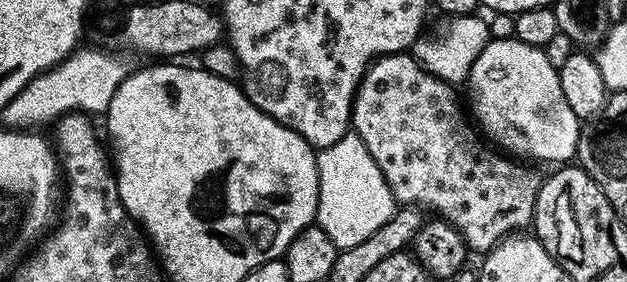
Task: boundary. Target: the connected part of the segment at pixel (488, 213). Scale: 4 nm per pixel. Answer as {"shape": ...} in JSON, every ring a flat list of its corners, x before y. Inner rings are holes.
{"shape":[[395,52,379,56,360,77,356,97,352,99,350,128,362,138,366,150,370,150,370,158,378,162,378,170,382,170,382,178,386,178,386,186,392,191,392,199,397,205,432,211,460,232,473,253,487,254,505,238,519,233,516,232,519,228,533,223,542,176,527,168,532,167,527,163,517,162,485,143,470,120,468,125,456,92,447,80,440,80,424,69,415,55]]}

